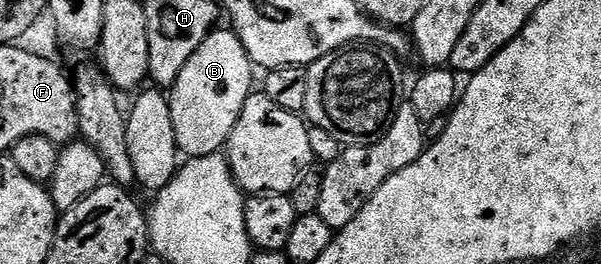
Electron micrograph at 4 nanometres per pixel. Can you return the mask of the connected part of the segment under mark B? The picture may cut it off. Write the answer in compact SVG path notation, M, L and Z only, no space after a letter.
M217 29L202 41L194 57L186 61L186 69L182 69L178 84L180 107L178 103L172 109L176 145L181 156L201 159L225 150L242 105L253 94L252 71L254 64L235 31Z

